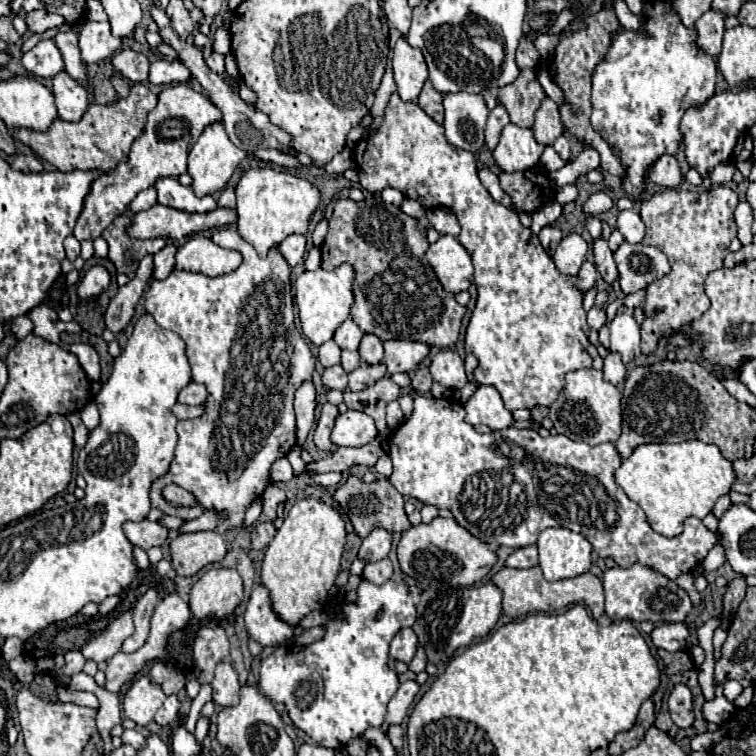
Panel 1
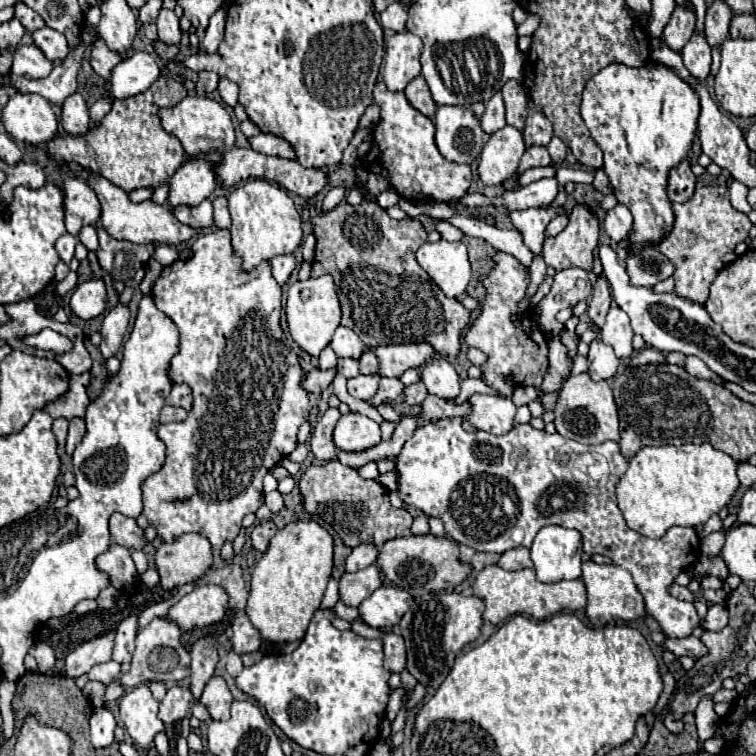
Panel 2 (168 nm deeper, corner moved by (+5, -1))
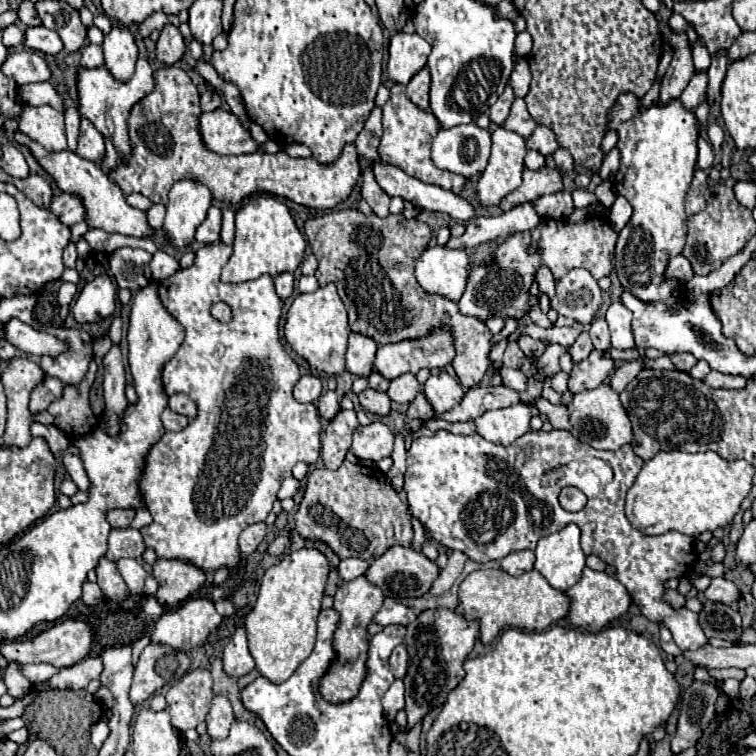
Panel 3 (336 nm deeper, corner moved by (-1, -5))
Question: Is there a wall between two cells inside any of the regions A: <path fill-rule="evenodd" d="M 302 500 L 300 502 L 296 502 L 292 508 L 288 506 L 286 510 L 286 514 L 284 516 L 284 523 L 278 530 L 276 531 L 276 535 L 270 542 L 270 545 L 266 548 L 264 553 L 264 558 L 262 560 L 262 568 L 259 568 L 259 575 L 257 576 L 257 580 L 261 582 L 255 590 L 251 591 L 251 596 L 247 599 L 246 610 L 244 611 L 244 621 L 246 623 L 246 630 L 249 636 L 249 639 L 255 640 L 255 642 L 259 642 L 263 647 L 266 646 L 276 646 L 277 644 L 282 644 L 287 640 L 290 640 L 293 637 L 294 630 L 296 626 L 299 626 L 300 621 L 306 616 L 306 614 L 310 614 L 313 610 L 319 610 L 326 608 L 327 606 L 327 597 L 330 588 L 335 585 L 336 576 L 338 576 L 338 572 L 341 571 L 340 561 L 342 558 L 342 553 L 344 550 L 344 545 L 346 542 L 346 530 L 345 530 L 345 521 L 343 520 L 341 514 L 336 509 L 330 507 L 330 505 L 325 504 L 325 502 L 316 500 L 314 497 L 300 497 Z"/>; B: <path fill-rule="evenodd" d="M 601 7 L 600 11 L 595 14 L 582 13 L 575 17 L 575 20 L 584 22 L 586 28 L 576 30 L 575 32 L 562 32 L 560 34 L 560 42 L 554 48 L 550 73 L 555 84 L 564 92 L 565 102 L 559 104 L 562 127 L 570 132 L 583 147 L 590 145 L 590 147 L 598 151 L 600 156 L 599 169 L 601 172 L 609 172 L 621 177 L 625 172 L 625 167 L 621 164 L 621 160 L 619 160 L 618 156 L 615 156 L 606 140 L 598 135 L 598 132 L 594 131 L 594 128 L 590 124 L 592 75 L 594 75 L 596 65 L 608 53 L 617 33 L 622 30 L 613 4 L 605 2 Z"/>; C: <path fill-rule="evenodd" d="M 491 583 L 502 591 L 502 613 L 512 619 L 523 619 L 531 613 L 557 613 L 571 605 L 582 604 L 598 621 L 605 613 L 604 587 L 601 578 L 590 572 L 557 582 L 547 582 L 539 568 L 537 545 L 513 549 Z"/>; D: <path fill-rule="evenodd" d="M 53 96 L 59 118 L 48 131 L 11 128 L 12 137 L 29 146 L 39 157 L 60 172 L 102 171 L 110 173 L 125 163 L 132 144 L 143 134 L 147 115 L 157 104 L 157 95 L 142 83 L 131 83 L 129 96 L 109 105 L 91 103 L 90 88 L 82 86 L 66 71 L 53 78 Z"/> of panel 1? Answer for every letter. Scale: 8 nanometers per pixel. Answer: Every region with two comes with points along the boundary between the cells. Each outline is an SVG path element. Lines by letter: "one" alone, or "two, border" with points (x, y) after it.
A: two, border (260, 585), (267, 590), (273, 611), (293, 627)
B: one
C: two, border (505, 565), (519, 568), (527, 568), (533, 565), (538, 566)
D: two, border (90, 102), (78, 121), (68, 121), (61, 117), (59, 118)

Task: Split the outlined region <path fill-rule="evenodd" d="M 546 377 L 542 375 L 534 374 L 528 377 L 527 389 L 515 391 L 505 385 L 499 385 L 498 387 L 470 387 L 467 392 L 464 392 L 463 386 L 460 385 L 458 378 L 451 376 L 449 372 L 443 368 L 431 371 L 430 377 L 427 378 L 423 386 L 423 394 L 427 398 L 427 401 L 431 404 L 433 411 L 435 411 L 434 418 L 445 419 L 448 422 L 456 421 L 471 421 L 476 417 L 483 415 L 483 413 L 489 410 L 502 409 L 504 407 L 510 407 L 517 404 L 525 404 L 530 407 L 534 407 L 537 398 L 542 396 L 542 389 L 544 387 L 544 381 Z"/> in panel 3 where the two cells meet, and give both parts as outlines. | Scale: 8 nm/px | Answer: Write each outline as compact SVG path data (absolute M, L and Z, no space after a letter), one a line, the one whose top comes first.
M443 368L431 371L423 386L423 394L436 414L446 413L459 405L464 396L463 386L458 378Z
M534 374L528 377L527 389L515 391L505 385L498 387L470 387L464 392L462 401L451 411L435 414L434 418L445 419L448 422L471 421L489 410L502 409L517 404L534 407L537 398L542 396L546 377Z

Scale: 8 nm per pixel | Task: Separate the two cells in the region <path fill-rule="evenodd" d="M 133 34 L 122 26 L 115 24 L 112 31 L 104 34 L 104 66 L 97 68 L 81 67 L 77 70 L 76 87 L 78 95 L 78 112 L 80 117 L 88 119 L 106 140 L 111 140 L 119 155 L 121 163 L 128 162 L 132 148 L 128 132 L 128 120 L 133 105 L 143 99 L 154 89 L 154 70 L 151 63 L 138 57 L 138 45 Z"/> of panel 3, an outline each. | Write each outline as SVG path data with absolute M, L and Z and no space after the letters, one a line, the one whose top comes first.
M115 24L111 32L104 34L100 45L104 67L116 81L129 81L135 74L139 46L133 37L130 30L121 24Z
M143 57L136 61L135 74L126 82L116 81L105 67L88 68L81 67L77 70L76 87L78 95L78 112L80 117L88 119L95 129L106 140L111 140L119 155L121 163L128 162L132 154L132 148L128 132L128 120L133 105L143 99L145 95L154 89L154 70L151 63Z

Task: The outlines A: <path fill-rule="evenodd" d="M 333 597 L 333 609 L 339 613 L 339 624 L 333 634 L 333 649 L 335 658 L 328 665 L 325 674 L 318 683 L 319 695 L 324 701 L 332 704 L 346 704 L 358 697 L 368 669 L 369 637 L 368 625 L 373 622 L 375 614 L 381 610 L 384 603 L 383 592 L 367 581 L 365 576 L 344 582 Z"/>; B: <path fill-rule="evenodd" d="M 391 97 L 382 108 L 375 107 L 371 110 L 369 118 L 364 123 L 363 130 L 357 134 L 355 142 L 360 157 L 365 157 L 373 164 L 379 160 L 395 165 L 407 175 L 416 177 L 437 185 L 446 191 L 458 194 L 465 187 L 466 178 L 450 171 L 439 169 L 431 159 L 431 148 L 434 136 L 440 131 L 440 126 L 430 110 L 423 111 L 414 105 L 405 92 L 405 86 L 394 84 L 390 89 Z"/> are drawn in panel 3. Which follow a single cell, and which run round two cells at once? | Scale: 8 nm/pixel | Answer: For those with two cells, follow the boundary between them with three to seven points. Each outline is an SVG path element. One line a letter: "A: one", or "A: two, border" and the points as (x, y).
A: one
B: two, border (382, 108), (382, 131), (377, 148), (377, 155), (380, 159)

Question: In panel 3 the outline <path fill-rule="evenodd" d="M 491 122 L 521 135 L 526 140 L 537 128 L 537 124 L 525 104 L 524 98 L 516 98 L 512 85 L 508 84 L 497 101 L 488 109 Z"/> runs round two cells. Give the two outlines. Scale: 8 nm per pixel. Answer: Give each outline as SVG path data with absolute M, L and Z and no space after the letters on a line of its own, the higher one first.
M508 84L503 93L497 98L497 101L495 101L495 104L491 105L491 108L488 109L490 121L498 126L502 126L510 113L513 100L515 99L516 96L514 95L512 85Z
M516 98L513 100L510 113L502 127L514 131L526 140L533 133L533 130L537 128L537 124L529 114L524 98Z

